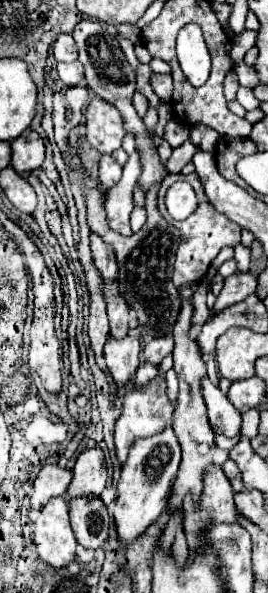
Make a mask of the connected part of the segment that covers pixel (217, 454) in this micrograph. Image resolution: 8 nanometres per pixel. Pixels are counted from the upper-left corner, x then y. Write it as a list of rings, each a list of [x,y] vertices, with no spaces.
[[[182,299],[182,311],[178,313],[178,323],[174,325],[174,369],[178,373],[178,381],[180,381],[180,391],[178,391],[178,399],[176,399],[176,407],[174,407],[174,415],[172,415],[172,427],[174,433],[182,445],[182,463],[178,469],[178,477],[174,481],[172,487],[172,495],[168,501],[168,507],[174,511],[176,507],[182,505],[182,499],[188,491],[192,491],[194,499],[198,501],[198,495],[202,493],[202,473],[210,463],[218,463],[222,465],[228,459],[228,451],[216,447],[214,443],[214,435],[210,431],[210,423],[206,419],[206,405],[202,399],[202,391],[200,391],[200,381],[206,375],[206,365],[202,361],[202,353],[198,351],[198,341],[192,339],[188,335],[190,327],[192,327],[192,315],[194,315],[194,305],[190,299]]]

